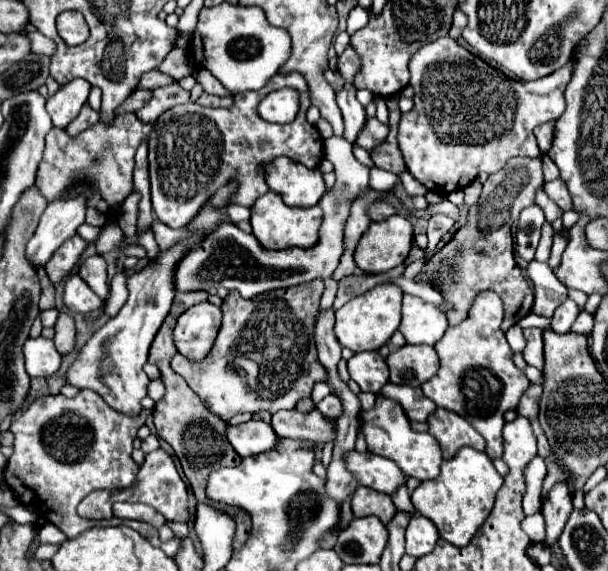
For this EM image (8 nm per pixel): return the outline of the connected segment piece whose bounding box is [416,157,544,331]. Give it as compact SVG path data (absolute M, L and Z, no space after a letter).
M514 157L498 173L490 175L484 183L484 191L476 205L470 207L468 223L458 229L452 241L434 253L422 273L416 277L422 281L436 281L438 291L446 301L454 305L452 311L446 311L450 325L458 325L468 315L468 307L474 299L474 289L492 289L504 303L504 323L502 329L508 331L524 315L530 313L534 303L534 291L524 275L524 271L514 261L514 241L512 241L512 221L518 221L520 211L526 205L534 203L536 189L544 185L542 157Z

